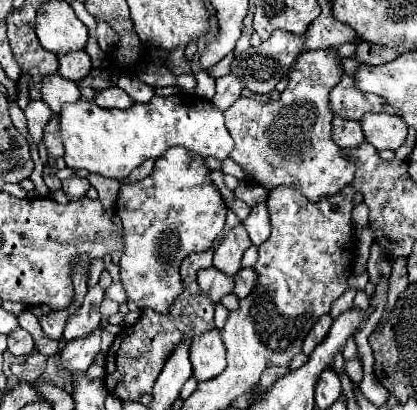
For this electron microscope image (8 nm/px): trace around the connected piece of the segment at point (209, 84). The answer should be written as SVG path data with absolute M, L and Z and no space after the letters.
M197 72L195 80L197 80L197 86L193 92L205 100L211 100L215 96L215 78L211 78L207 72Z

